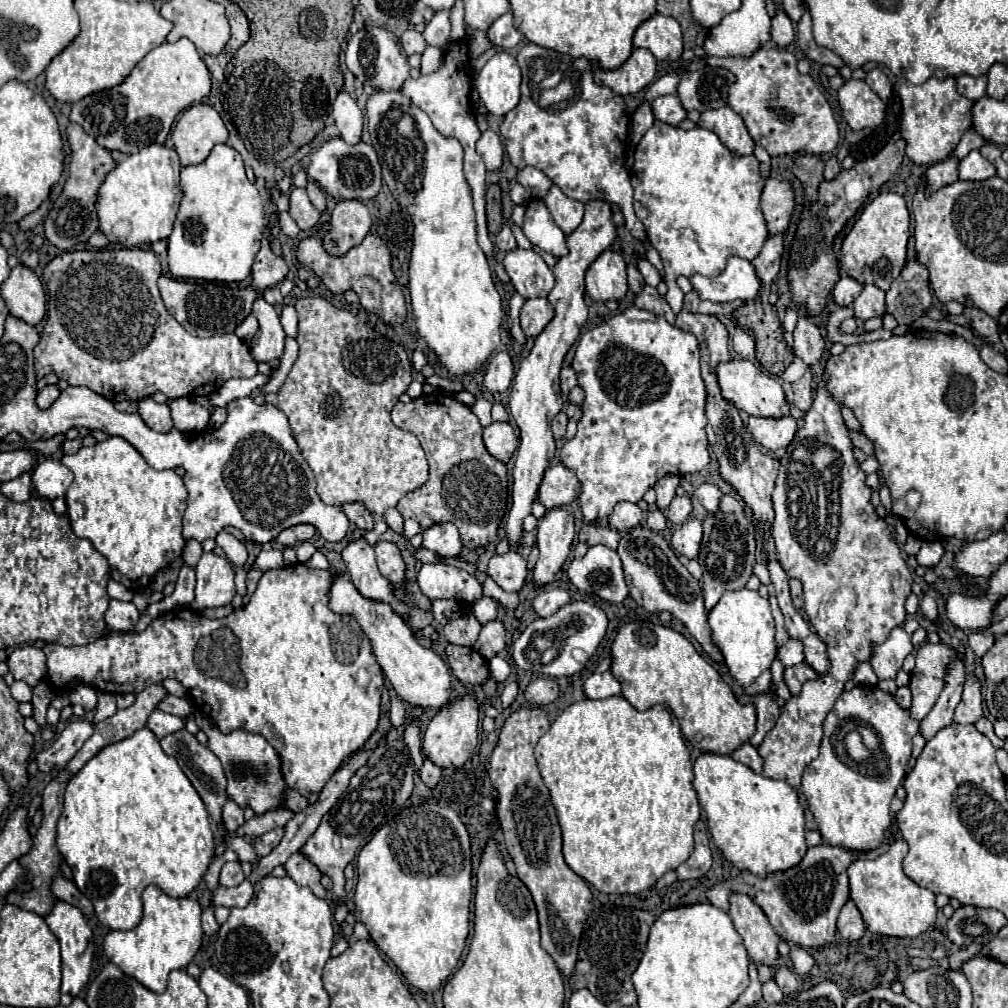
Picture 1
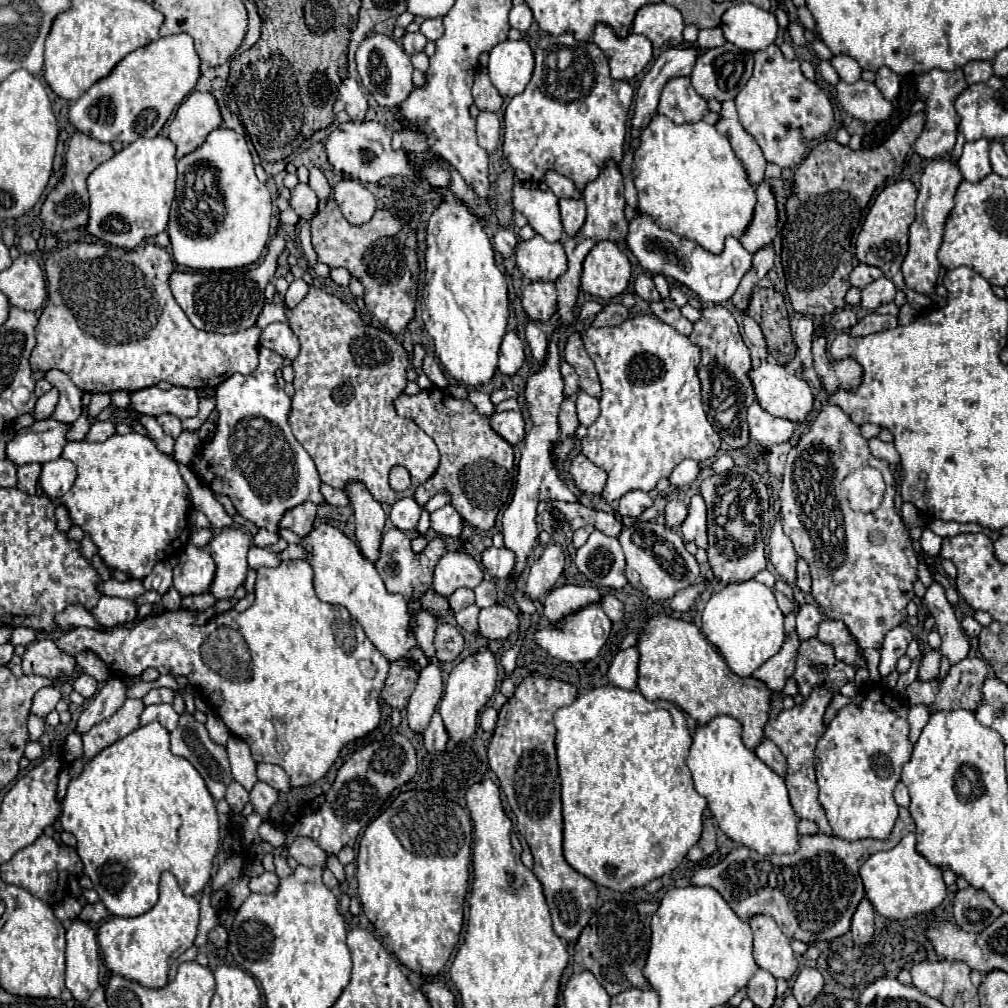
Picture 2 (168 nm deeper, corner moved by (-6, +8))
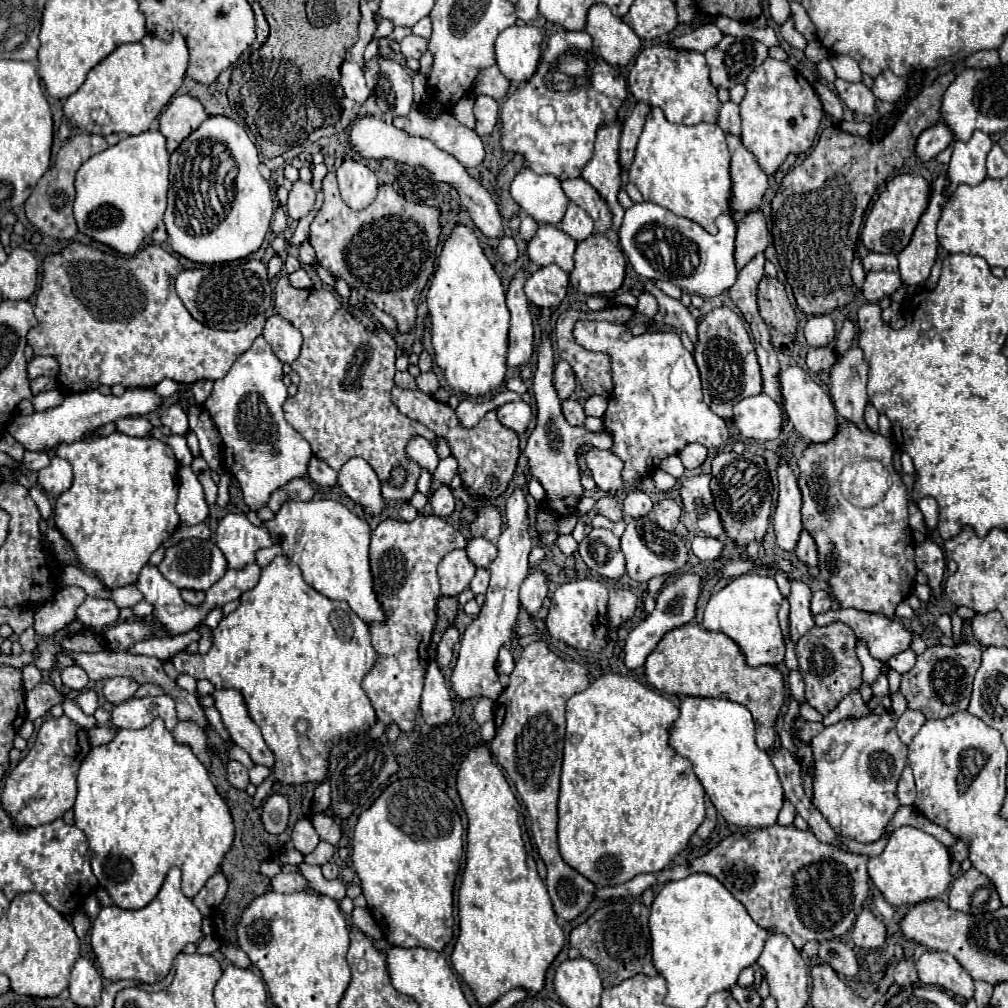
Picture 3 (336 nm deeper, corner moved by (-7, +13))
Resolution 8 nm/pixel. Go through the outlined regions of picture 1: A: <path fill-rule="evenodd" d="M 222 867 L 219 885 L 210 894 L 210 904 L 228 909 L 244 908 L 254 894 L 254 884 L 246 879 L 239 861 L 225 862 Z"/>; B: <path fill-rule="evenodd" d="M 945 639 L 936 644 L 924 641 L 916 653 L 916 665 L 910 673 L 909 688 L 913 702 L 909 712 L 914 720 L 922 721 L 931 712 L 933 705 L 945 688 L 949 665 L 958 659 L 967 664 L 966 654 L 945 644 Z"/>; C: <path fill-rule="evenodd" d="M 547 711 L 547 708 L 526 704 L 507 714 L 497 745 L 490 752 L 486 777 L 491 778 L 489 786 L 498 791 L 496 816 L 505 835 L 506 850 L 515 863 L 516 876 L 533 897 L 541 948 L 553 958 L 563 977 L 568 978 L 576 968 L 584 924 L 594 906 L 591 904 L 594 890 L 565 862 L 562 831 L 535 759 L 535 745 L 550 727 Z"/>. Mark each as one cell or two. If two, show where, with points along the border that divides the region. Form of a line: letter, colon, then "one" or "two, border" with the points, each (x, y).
A: two, border (246, 879), (233, 886), (219, 885)
B: one
C: one

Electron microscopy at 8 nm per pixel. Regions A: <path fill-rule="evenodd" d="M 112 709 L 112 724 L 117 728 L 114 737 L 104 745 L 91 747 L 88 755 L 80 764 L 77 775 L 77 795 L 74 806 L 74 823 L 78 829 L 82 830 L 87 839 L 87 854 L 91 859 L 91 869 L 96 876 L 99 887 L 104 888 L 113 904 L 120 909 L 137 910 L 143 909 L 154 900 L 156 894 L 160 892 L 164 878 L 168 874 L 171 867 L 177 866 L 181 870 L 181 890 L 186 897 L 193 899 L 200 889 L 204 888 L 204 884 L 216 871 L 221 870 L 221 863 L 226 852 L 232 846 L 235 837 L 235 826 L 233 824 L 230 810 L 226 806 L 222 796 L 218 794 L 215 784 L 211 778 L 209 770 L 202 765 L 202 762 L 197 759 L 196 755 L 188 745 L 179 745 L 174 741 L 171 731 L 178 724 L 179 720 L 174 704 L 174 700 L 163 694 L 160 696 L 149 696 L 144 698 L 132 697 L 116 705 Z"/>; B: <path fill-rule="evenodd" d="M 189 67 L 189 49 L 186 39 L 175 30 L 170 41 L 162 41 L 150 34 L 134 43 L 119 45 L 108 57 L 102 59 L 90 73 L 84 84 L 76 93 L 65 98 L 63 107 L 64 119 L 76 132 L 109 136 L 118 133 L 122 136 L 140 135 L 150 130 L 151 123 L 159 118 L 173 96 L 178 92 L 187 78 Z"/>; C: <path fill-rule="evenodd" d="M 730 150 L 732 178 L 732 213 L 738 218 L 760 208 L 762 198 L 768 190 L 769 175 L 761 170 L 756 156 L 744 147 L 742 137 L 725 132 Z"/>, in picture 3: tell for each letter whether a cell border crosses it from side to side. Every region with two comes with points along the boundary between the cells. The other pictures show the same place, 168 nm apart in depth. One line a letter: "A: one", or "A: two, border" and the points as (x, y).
A: two, border (117, 729), (122, 727), (142, 728), (156, 716), (159, 716), (170, 731)
B: one
C: one

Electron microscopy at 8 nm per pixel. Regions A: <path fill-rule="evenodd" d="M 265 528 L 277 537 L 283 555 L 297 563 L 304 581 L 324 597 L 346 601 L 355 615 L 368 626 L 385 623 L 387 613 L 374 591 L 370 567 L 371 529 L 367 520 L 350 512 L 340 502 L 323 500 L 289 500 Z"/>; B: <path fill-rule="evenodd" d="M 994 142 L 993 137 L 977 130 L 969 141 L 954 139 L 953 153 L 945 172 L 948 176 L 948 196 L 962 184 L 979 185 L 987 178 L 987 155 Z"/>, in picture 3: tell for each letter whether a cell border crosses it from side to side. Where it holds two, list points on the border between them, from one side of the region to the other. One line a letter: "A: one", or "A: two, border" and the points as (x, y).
A: one
B: one

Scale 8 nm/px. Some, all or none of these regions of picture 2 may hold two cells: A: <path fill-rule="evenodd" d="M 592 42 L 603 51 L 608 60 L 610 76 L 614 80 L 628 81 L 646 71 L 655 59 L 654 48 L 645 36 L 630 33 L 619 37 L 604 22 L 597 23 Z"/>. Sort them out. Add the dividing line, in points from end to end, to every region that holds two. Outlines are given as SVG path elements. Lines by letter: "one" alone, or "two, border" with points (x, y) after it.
A: one

